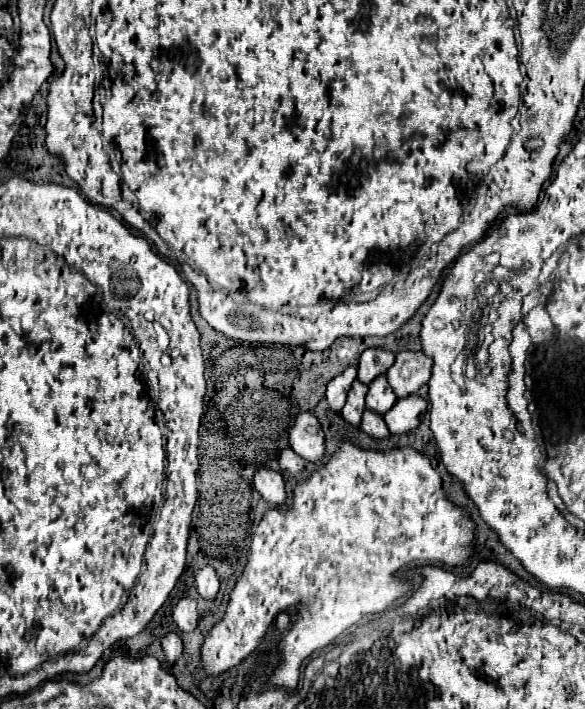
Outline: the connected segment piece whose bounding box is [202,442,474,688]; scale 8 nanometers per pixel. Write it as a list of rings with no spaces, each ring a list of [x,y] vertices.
[[[344,442],[340,446],[340,450],[336,452],[336,456],[330,458],[330,462],[326,466],[322,466],[320,470],[316,470],[306,482],[302,482],[300,486],[294,488],[294,502],[292,506],[284,512],[284,510],[270,510],[264,514],[262,522],[258,524],[256,532],[254,532],[254,538],[252,538],[252,546],[250,546],[250,556],[248,556],[248,564],[246,564],[246,570],[242,574],[242,578],[238,578],[236,586],[232,588],[230,592],[230,602],[228,602],[228,608],[226,608],[226,616],[210,630],[210,634],[206,636],[204,644],[202,644],[202,660],[204,660],[204,670],[212,676],[218,676],[220,672],[226,672],[234,666],[238,666],[250,652],[254,652],[266,630],[274,624],[276,616],[280,612],[294,612],[294,606],[300,606],[298,608],[298,620],[292,622],[292,628],[290,632],[286,632],[286,636],[282,638],[280,642],[280,648],[282,648],[282,664],[280,668],[270,676],[270,684],[274,686],[286,686],[286,688],[296,688],[298,684],[298,670],[300,670],[300,664],[304,658],[308,658],[314,650],[322,648],[322,646],[328,646],[338,634],[342,634],[344,630],[352,627],[353,625],[365,615],[377,615],[380,614],[392,606],[394,600],[398,600],[400,596],[406,594],[408,590],[408,584],[402,584],[396,576],[400,576],[400,570],[402,568],[408,568],[410,564],[418,562],[418,564],[424,564],[424,562],[446,562],[450,566],[458,566],[458,564],[468,564],[468,558],[470,558],[470,544],[474,540],[474,524],[464,516],[464,512],[454,506],[452,502],[446,500],[446,494],[440,486],[440,474],[432,468],[430,460],[416,452],[414,448],[394,448],[394,450],[388,450],[388,452],[374,452],[374,450],[360,450],[348,442]]]

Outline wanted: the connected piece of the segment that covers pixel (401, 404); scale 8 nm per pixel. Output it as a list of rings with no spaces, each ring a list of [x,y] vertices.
[[[416,394],[398,400],[390,408],[390,412],[384,414],[390,434],[408,434],[414,428],[418,428],[422,422],[422,416],[426,414],[426,406],[428,406],[426,400],[422,400]]]

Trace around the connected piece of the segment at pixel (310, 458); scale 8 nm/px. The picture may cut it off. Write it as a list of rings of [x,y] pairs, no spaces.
[[[312,412],[298,414],[290,428],[290,448],[306,462],[320,462],[324,458],[324,430]]]

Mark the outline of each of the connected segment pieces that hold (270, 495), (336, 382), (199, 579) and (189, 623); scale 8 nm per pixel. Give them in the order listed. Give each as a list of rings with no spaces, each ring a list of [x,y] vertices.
[[[260,468],[254,474],[254,488],[272,506],[282,506],[286,502],[286,498],[288,498],[282,474],[276,472],[276,470],[272,470],[272,468]]]
[[[348,366],[342,374],[338,374],[334,380],[328,382],[328,390],[326,390],[326,398],[328,398],[328,404],[332,408],[332,412],[340,412],[344,408],[344,402],[346,402],[346,394],[352,386],[352,382],[356,380],[356,366]]]
[[[204,566],[198,576],[196,576],[196,586],[198,586],[198,594],[206,600],[214,600],[218,590],[220,590],[220,580],[216,576],[216,572],[210,566]]]
[[[182,598],[176,606],[174,606],[174,622],[178,624],[178,628],[182,632],[194,632],[198,628],[198,610],[196,610],[196,602],[192,598]]]

